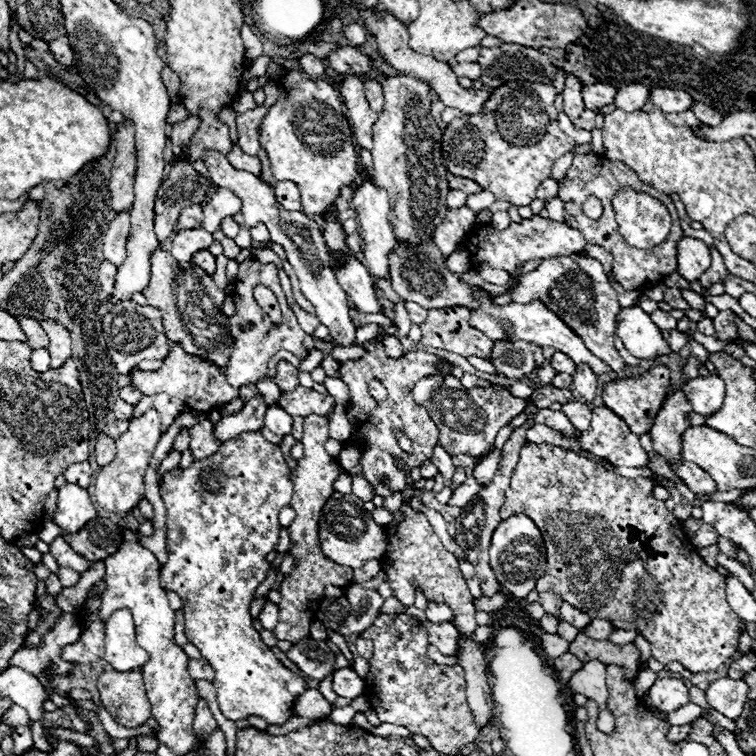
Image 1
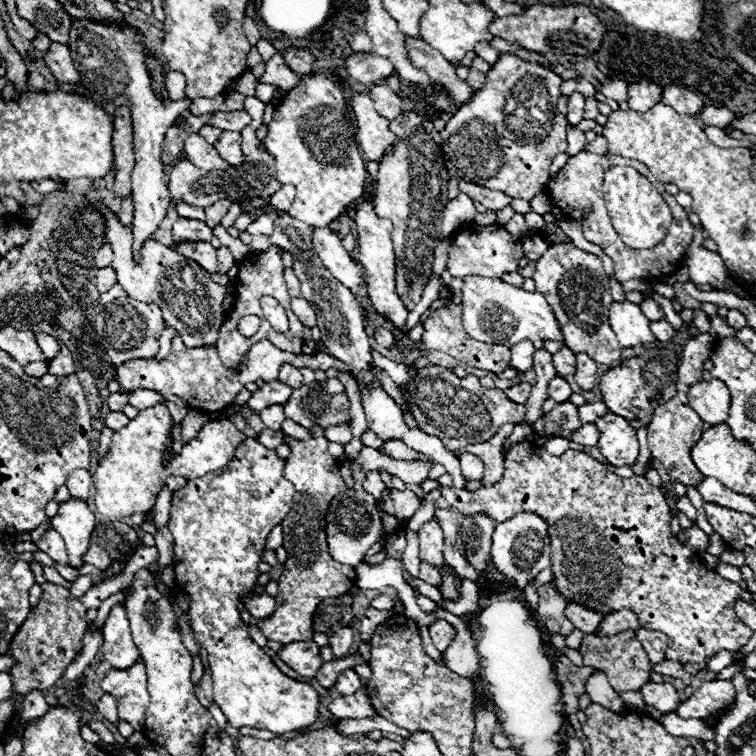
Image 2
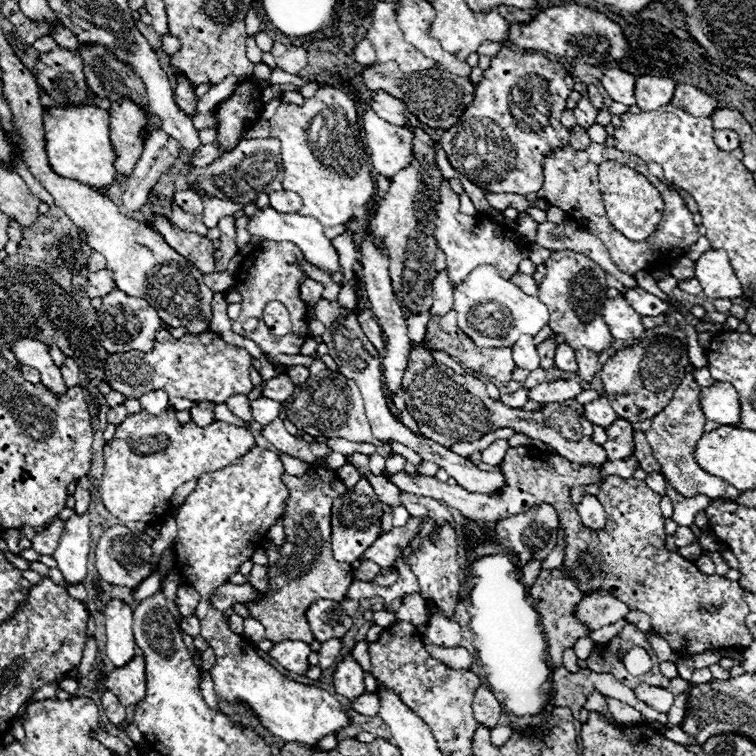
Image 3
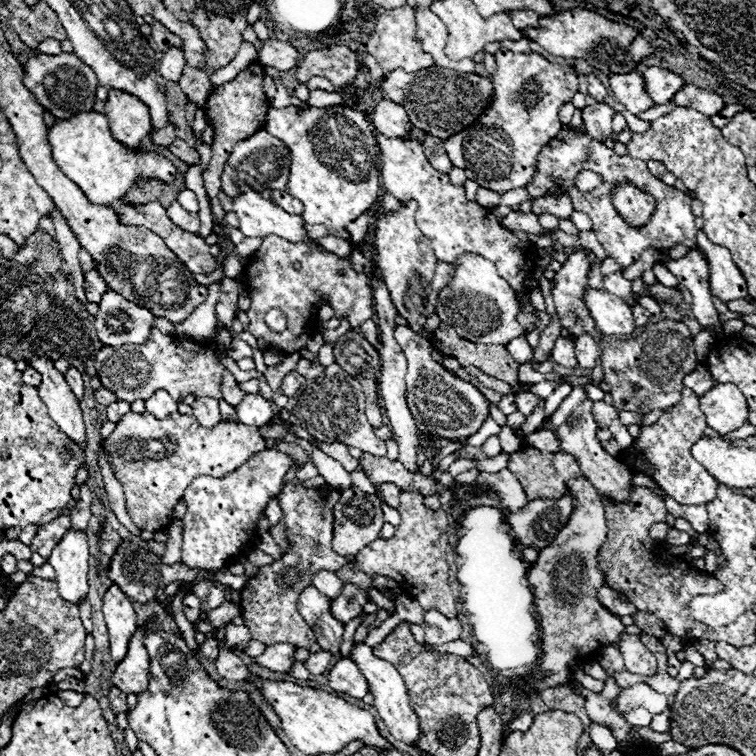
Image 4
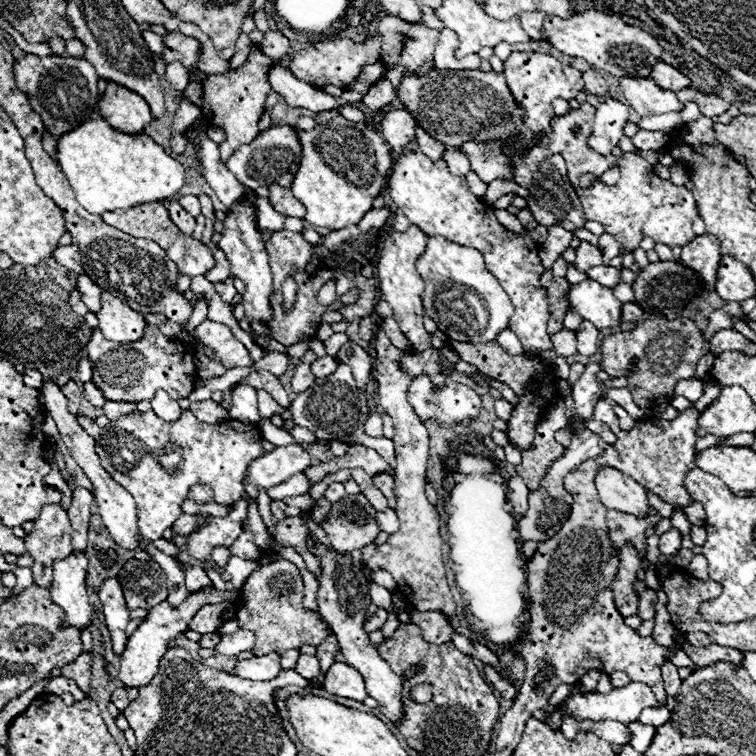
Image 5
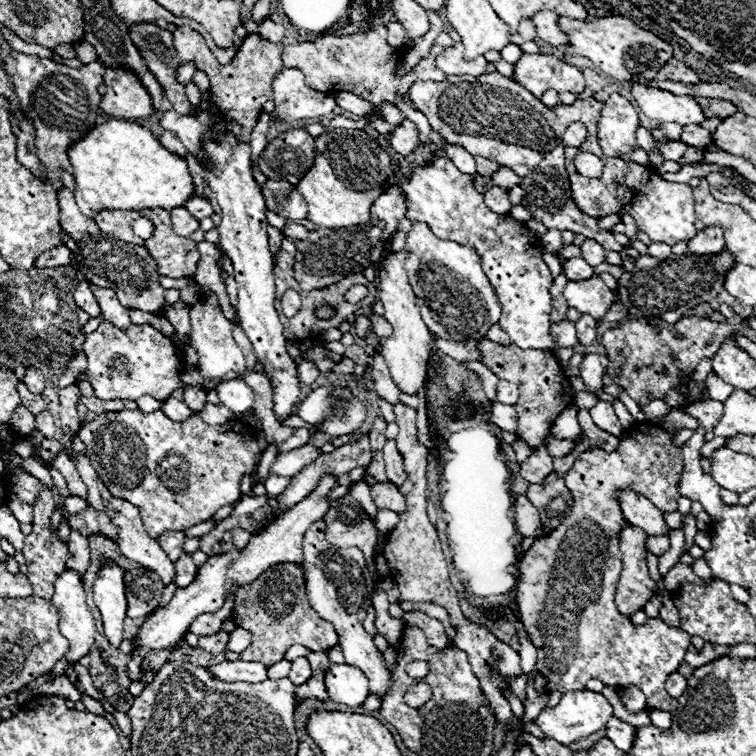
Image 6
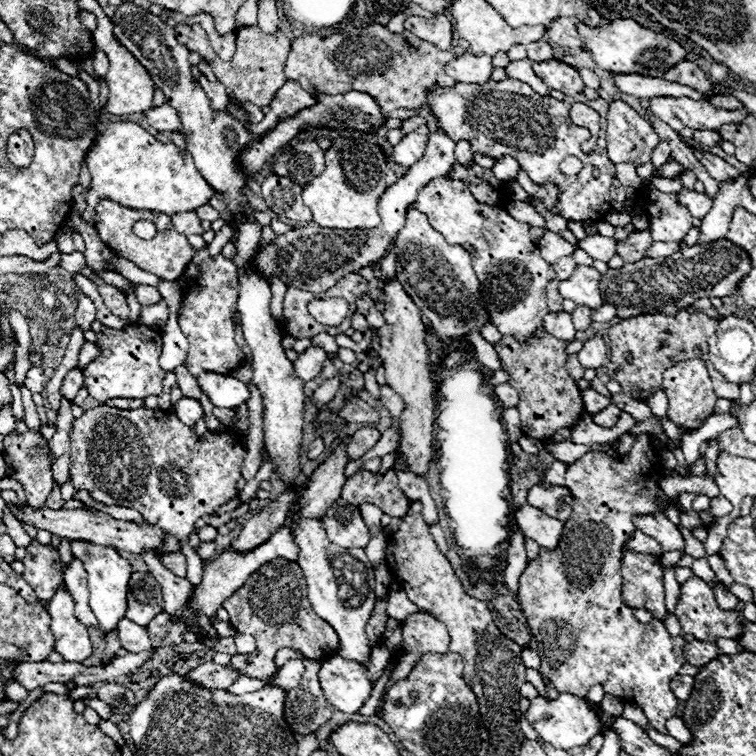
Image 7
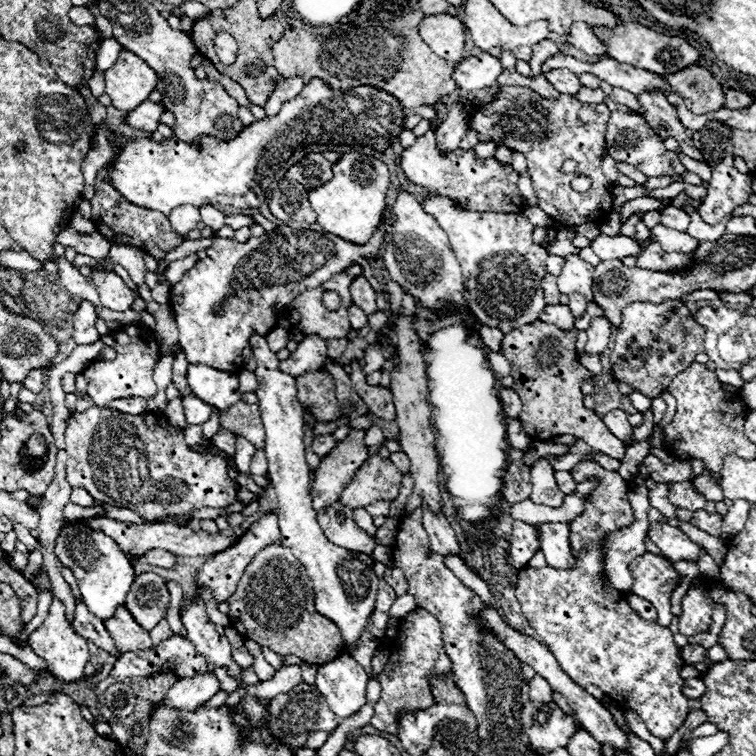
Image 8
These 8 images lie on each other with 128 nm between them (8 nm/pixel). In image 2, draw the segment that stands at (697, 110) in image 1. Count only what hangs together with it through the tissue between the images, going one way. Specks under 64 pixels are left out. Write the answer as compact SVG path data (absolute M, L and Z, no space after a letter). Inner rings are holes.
M704 106L700 112L700 118L704 124L718 126L718 128L724 128L732 120L732 116L734 112L728 112L726 108L712 108L712 106Z

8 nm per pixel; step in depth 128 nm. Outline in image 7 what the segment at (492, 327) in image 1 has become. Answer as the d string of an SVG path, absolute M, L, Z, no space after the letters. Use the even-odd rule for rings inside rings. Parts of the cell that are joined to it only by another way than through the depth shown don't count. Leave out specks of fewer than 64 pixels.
M414 208L408 210L406 226L394 238L394 246L398 248L396 276L404 284L408 296L412 296L414 304L420 306L422 314L430 320L438 338L460 338L488 324L488 310L482 302L480 280L466 248L460 244L448 244L444 236L428 224L426 216Z

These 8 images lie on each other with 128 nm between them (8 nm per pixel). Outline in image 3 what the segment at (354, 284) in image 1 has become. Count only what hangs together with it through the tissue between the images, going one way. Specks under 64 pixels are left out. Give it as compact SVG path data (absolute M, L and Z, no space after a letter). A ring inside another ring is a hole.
M254 202L248 204L248 206L244 206L244 214L250 218L250 222L248 222L250 234L256 234L256 236L260 236L264 240L292 242L292 244L296 244L302 250L302 254L308 258L308 262L312 262L316 268L324 270L330 276L336 274L336 272L342 272L340 262L338 262L338 254L336 254L330 238L324 236L324 228L322 228L322 224L316 218L312 218L312 216L300 216L296 212L292 212L292 214L280 214L274 208L266 208L266 210L258 212L258 214L254 214L254 210L256 210Z

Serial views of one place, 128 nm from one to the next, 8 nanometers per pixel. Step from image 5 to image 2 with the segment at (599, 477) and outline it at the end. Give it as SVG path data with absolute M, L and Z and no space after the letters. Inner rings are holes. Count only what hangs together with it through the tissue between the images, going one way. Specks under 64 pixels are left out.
M434 364L418 370L408 392L412 400L412 412L420 428L426 434L440 438L450 452L460 450L466 444L486 442L506 422L518 424L524 420L524 406L508 400L504 390L484 388L480 386L478 378L470 374L466 378L456 378L452 370ZM562 402L556 404L552 412L548 412L546 416L542 416L536 426L542 426L548 434L552 436L562 436L562 438L570 438L572 430L580 428L580 418L578 418L578 406L570 404L570 402Z

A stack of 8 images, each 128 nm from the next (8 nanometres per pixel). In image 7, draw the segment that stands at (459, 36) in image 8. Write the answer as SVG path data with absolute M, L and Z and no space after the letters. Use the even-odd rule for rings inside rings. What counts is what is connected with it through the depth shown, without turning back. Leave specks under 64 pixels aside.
M438 14L434 18L410 16L410 18L406 18L404 28L408 32L412 32L414 36L438 46L440 50L452 48L452 22L442 14Z

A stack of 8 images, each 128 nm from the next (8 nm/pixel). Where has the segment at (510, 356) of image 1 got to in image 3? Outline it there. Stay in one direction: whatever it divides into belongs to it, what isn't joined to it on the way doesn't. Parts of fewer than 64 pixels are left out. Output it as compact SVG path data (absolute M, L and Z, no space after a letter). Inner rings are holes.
M520 336L520 340L512 346L512 360L518 368L524 368L524 370L538 368L540 358L536 354L536 344L532 336Z

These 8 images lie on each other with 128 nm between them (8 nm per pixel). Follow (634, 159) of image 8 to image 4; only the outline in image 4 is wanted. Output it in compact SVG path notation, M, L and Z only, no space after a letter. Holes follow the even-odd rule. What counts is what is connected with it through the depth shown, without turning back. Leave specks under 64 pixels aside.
M596 102L594 106L584 106L582 108L584 130L594 140L604 142L606 136L612 136L612 116L614 116L612 106L608 106L604 102Z

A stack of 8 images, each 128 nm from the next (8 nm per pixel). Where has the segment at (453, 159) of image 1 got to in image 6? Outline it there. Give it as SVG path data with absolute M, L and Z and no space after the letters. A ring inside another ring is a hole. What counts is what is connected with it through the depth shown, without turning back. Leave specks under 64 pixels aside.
M522 54L514 64L512 80L536 98L542 98L542 92L546 90L580 94L586 88L584 76L576 66L550 54ZM474 156L474 160L476 160L476 174L480 174L484 178L490 178L500 168L500 164L496 160L490 160L490 158Z

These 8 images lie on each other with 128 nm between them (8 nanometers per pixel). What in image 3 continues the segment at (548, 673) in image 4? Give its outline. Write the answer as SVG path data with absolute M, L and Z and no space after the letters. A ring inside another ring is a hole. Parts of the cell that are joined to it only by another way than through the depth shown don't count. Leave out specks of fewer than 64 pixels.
M584 496L578 504L578 514L580 514L580 520L588 526L588 528L594 528L594 530L600 530L604 528L606 524L606 512L602 508L602 504L598 502L596 496ZM562 568L558 570L540 570L540 576L536 578L530 596L534 598L536 612L540 612L540 626L544 628L544 636L548 640L548 656L550 656L550 668L556 668L562 664L562 652L566 648L572 648L576 638L590 636L590 630L574 620L574 608L584 598L582 592L578 592L576 584L568 578ZM634 646L628 654L626 654L626 662L624 662L626 670L634 676L640 676L640 674L646 674L650 668L652 668L652 660L648 656L648 652L640 646Z

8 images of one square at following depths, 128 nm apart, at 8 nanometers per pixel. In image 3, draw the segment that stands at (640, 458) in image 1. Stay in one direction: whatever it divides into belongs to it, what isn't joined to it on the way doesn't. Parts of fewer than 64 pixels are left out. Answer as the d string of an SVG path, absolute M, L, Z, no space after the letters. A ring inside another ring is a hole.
M616 420L616 432L608 432L608 440L604 444L608 460L626 460L634 454L634 428L628 420Z

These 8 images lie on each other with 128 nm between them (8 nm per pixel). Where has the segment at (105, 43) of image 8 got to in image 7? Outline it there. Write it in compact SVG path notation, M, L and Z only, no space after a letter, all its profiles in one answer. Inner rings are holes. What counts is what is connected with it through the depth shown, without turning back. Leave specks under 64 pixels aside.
M98 50L96 54L93 54L93 68L94 72L96 72L96 76L100 78L100 82L104 80L104 76L106 76L106 72L108 72L108 58L106 58L106 54L102 52L102 50Z

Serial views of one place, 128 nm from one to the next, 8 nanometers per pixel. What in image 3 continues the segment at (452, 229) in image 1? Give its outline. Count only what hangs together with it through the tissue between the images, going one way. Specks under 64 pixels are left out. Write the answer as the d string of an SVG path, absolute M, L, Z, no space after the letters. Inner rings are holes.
M438 272L432 286L434 286L434 302L430 314L444 316L444 312L452 310L452 284L448 282L448 276L444 272Z

